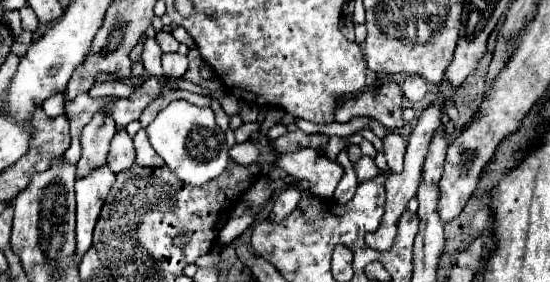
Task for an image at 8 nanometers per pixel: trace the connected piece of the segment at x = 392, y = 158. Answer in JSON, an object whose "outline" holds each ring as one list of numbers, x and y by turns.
{"outline":[[389,132,387,138,383,138,383,154,387,158,387,164,391,172,399,174,403,170,403,156,405,156,405,140,397,132]]}

